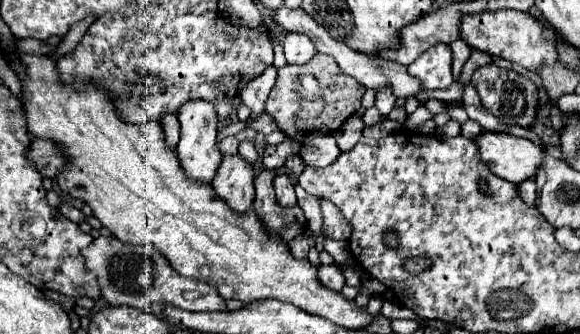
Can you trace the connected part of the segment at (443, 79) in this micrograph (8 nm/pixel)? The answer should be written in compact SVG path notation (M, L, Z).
M441 43L425 51L407 67L407 71L421 81L423 89L447 89L453 83L449 45Z

